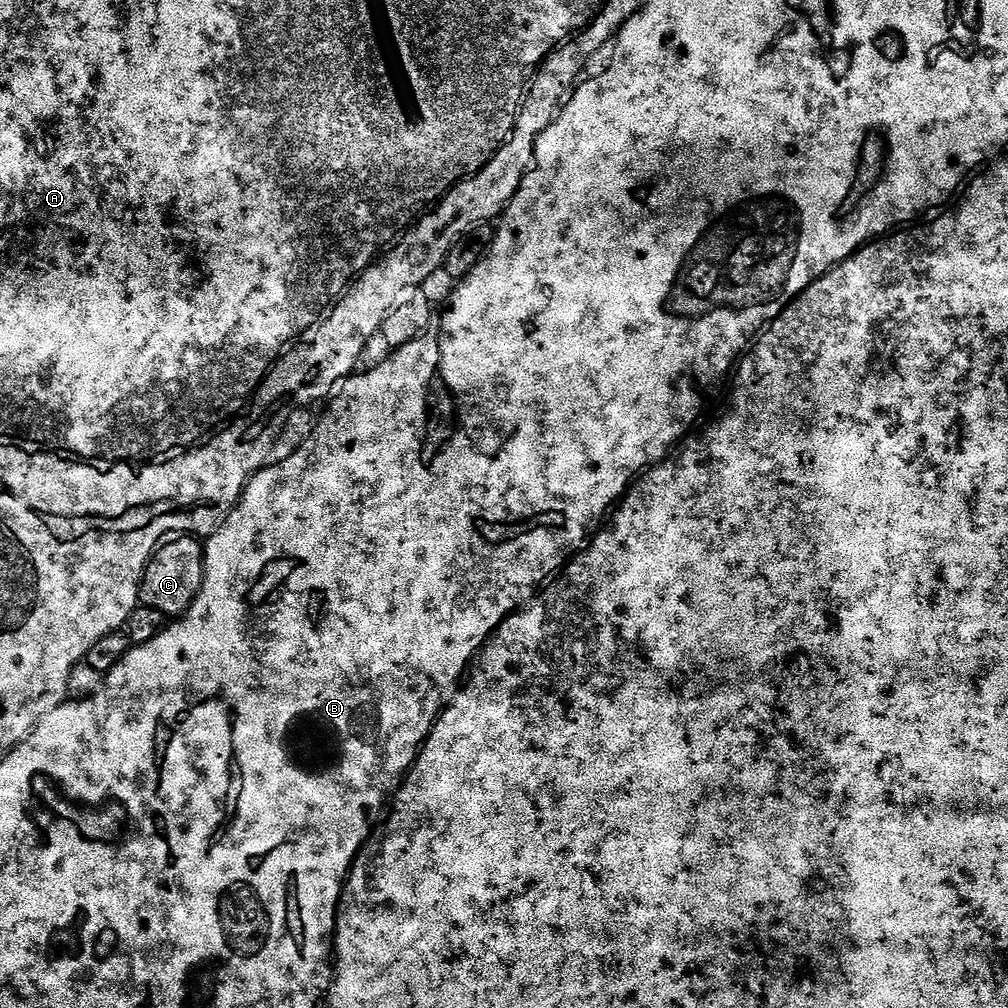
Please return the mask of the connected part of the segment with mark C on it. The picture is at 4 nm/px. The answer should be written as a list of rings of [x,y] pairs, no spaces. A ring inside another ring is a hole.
[[[180,534],[156,549],[146,566],[140,583],[140,604],[153,608],[167,618],[179,618],[188,611],[194,598],[202,590],[204,581],[204,544],[195,535]]]

